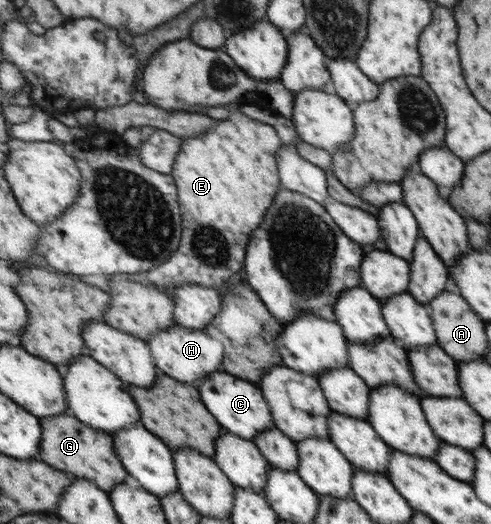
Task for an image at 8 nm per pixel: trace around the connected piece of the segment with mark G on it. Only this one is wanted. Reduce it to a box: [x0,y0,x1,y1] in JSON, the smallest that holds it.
[40,412,128,493]

